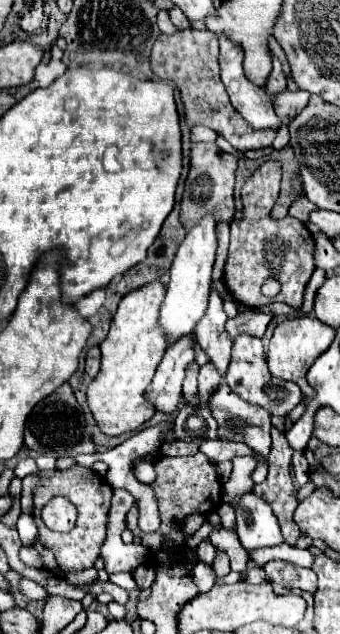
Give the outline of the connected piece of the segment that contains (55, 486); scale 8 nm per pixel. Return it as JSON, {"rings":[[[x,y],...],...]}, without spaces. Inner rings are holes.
{"rings":[[[76,465],[66,471],[52,469],[52,471],[40,471],[40,473],[42,473],[42,483],[34,491],[34,521],[38,525],[38,543],[34,545],[34,549],[38,549],[38,553],[42,555],[44,569],[58,575],[58,573],[80,571],[80,569],[92,567],[100,555],[100,545],[104,543],[104,537],[106,537],[106,519],[108,519],[108,509],[110,509],[112,487],[104,481],[104,477],[96,475],[94,471],[82,465]],[[54,495],[66,497],[78,509],[78,521],[70,533],[50,531],[40,517],[42,507]]]}

